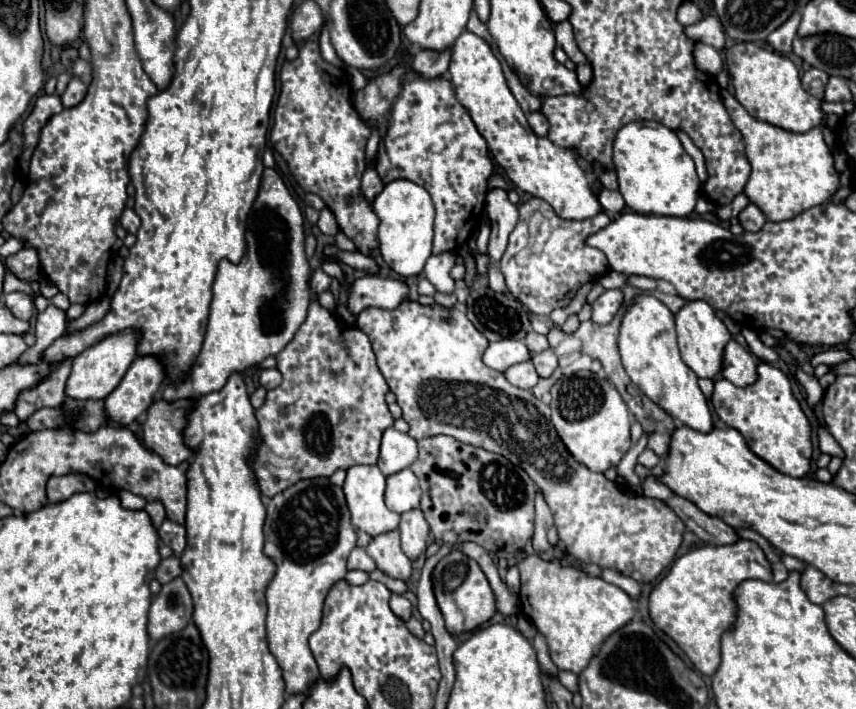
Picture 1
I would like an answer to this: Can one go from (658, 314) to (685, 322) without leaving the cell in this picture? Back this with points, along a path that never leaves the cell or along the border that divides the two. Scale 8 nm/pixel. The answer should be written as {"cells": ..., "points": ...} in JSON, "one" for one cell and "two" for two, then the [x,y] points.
{"cells":"two","points":[[675,315],[677,344],[682,359],[699,378]]}

